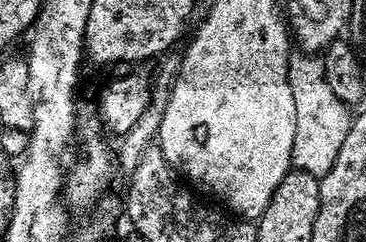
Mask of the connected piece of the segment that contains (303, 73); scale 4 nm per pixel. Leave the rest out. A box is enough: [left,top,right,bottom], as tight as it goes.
[289,52,350,180]

